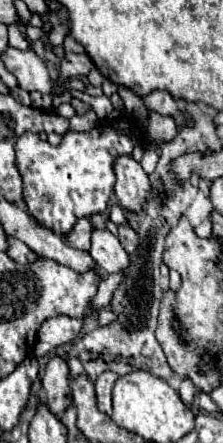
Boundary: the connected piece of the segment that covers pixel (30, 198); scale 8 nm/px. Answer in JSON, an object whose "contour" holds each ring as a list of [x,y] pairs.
{"contour":[[[98,123],[84,133],[68,131],[62,143],[52,147],[36,133],[24,133],[16,143],[16,163],[24,179],[24,203],[28,213],[36,215],[40,223],[48,223],[56,235],[64,235],[72,231],[76,219],[104,211],[116,183],[116,157],[130,155],[130,149],[124,149],[124,141],[134,147],[136,141],[144,141],[144,137],[124,135],[110,123]]]}

